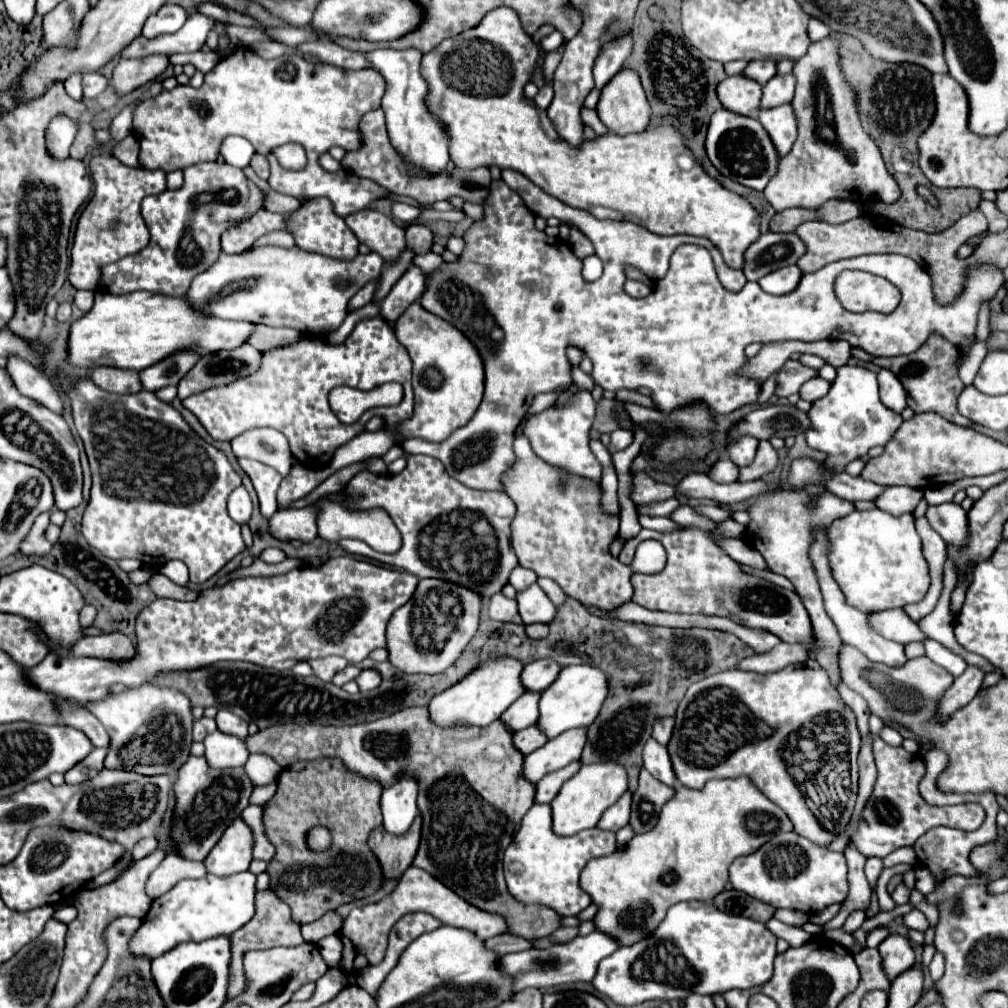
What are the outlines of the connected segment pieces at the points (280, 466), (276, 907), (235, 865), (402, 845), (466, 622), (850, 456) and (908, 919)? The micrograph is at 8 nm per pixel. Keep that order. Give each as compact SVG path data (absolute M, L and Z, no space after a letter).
M253 428L231 440L233 454L237 458L259 460L273 466L281 476L289 474L293 464L293 454L289 450L287 438L275 428Z
M271 890L257 892L255 896L255 916L239 930L235 930L231 936L231 962L229 962L229 988L227 998L235 998L245 988L245 976L243 976L243 954L249 950L263 950L273 946L299 946L305 940L301 938L301 928L291 920L289 906L281 902Z
M237 818L225 830L223 838L215 844L215 850L211 850L211 854L205 858L207 872L215 876L231 876L245 872L253 860L251 846L251 830L241 818Z
M421 816L415 818L411 830L403 836L391 836L383 826L375 828L369 836L369 846L377 854L385 880L397 880L413 862L419 846L421 834Z
M419 580L411 602L403 604L387 626L389 662L407 674L439 674L453 666L475 636L481 614L481 598L467 588L443 580Z
M849 364L837 368L837 378L833 380L827 396L815 400L807 416L811 418L807 444L827 454L823 466L831 466L831 470L845 470L851 460L865 456L869 448L885 446L903 422L901 414L895 414L895 410L887 410L887 406L883 406L875 372Z
M911 910L909 914L905 914L903 916L903 920L905 920L905 924L909 926L909 928L913 928L913 930L927 930L929 928L929 920L925 918L925 914L921 912L921 910Z

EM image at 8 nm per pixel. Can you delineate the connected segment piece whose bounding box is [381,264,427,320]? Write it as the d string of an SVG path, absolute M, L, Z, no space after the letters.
M411 264L411 268L397 280L397 284L393 284L391 292L381 302L381 316L385 320L397 320L405 308L423 294L425 280L425 272Z

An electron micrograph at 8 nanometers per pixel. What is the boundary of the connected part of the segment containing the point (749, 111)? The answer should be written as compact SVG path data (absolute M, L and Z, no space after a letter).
M729 76L719 84L717 94L725 110L741 116L755 116L761 100L761 84L745 76Z

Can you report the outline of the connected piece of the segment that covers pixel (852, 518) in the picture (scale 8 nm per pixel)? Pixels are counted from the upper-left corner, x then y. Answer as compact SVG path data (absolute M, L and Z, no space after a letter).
M867 510L867 512L851 512L839 520L835 520L829 526L829 538L831 538L831 554L829 564L833 578L837 580L839 588L843 590L847 604L863 610L863 612L875 612L875 610L889 610L889 608L901 608L905 604L921 602L929 590L929 570L927 562L921 554L921 538L915 530L915 520L911 514L903 516L891 516L883 510Z

